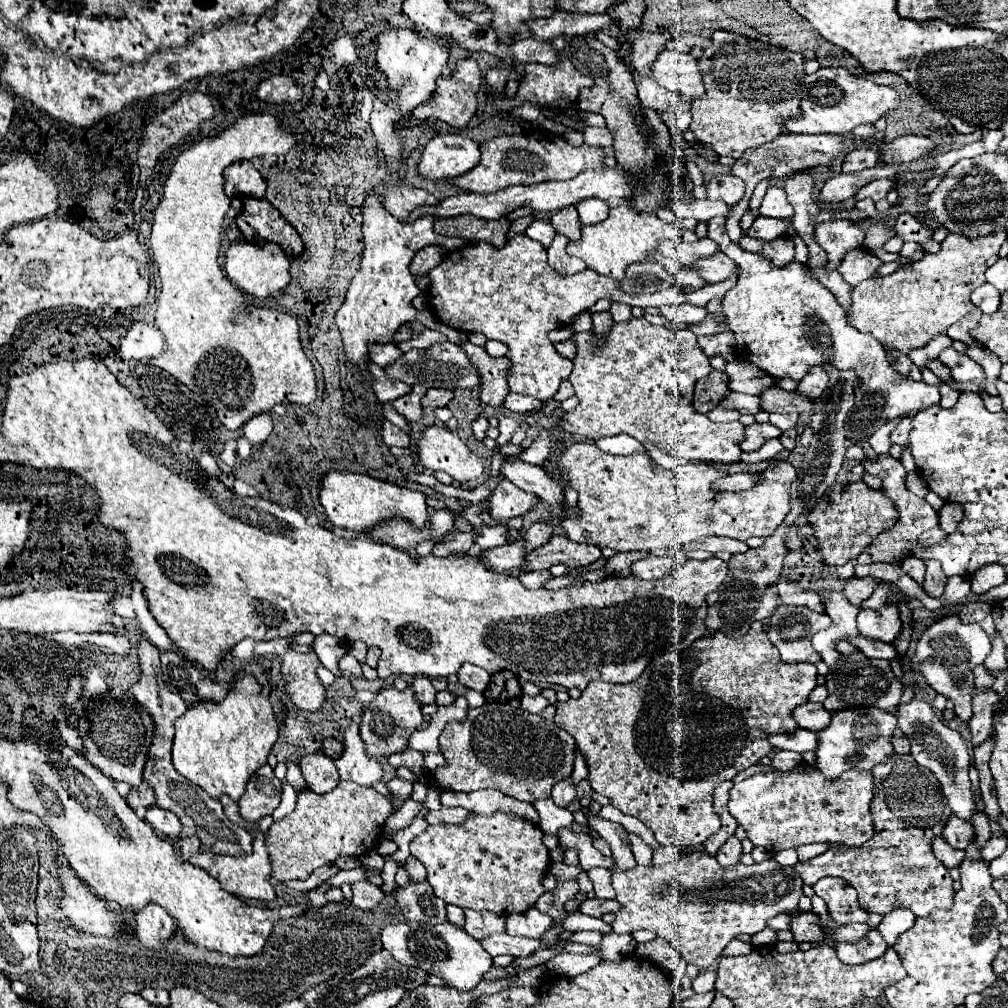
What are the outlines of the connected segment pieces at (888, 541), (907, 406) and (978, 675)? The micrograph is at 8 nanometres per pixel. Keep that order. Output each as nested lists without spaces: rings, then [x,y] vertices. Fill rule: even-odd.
[[[878,455],[878,461],[876,463],[870,463],[868,457],[862,459],[862,465],[866,469],[866,473],[870,475],[878,475],[882,479],[882,487],[880,491],[896,505],[900,517],[898,521],[894,523],[892,529],[888,531],[882,531],[870,545],[870,555],[872,555],[872,563],[894,563],[894,561],[900,561],[900,559],[906,559],[912,551],[912,547],[916,545],[918,537],[924,533],[924,531],[930,531],[938,525],[938,513],[918,495],[914,495],[908,487],[906,487],[906,471],[902,467],[902,463],[890,455]]]
[[[720,217],[708,221],[708,237],[720,243],[722,253],[732,257],[740,267],[734,289],[722,299],[728,329],[736,335],[736,357],[758,365],[776,379],[790,377],[794,381],[800,381],[810,367],[826,361],[834,363],[836,369],[856,369],[860,377],[854,387],[858,405],[844,423],[846,439],[852,445],[868,441],[884,423],[940,401],[938,387],[902,377],[890,367],[884,349],[872,335],[864,335],[848,325],[844,309],[836,303],[834,295],[808,273],[806,265],[794,261],[786,267],[774,267],[764,255],[740,249],[740,245],[730,241],[724,219]]]
[[[983,664],[977,666],[974,669],[973,673],[976,687],[978,687],[979,689],[986,689],[988,687],[992,687],[994,683],[994,677],[988,673],[986,667]]]

